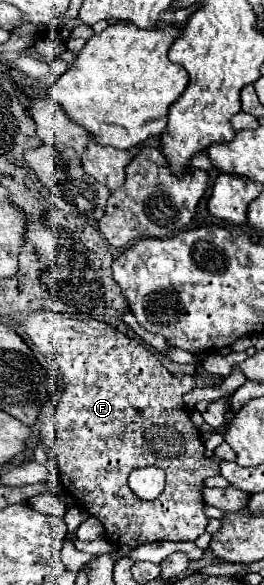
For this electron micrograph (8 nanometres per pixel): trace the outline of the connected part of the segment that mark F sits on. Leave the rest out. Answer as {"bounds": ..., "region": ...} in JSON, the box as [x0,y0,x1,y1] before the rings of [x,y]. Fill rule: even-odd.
{"bounds":[36,315,220,547],"region":[[[56,315],[52,335],[46,331],[44,341],[38,339],[36,349],[52,361],[52,368],[46,369],[58,371],[54,395],[58,396],[58,407],[51,399],[42,405],[39,416],[44,416],[44,425],[40,427],[40,439],[48,455],[58,457],[64,489],[74,495],[80,507],[100,519],[106,529],[106,539],[114,545],[138,547],[152,541],[194,541],[202,535],[208,525],[204,513],[206,503],[202,499],[204,479],[220,475],[220,467],[214,459],[204,455],[206,447],[200,439],[200,431],[184,409],[182,395],[196,387],[194,377],[174,377],[144,343],[126,337],[98,319],[66,319],[66,315]],[[146,465],[162,467],[166,473],[164,493],[156,501],[142,501],[128,487],[128,475]]]}

